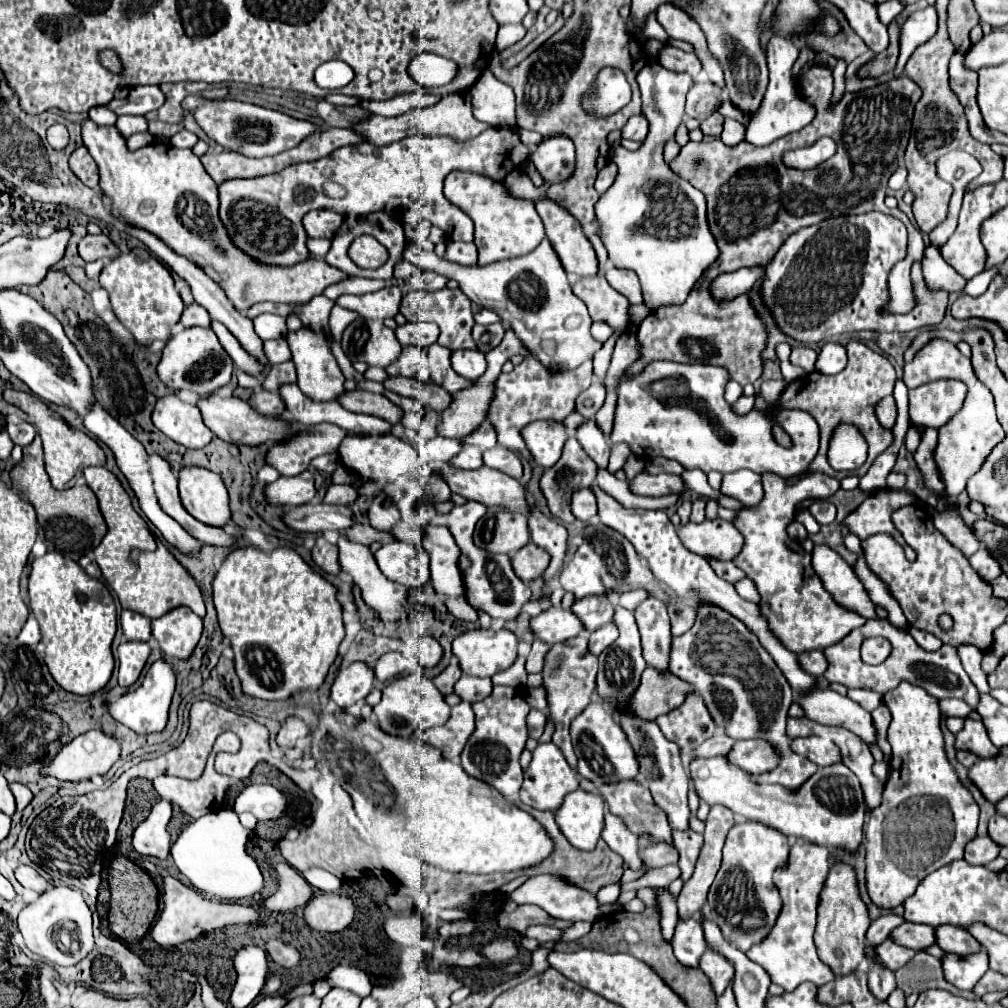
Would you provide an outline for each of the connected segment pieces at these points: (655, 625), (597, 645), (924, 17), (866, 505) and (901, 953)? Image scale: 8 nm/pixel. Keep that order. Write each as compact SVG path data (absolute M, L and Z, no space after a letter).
M650 595L634 609L634 617L642 635L644 659L650 667L668 669L668 649L672 635L666 605Z
M608 623L608 625L600 627L598 631L590 633L590 649L592 649L592 653L600 655L616 639L618 639L618 627L616 627L616 623Z
M934 5L912 13L908 17L908 21L904 21L902 31L900 31L900 57L898 57L898 65L894 69L896 77L902 75L902 69L908 61L908 57L914 53L914 49L920 47L922 43L926 43L930 37L934 37L936 31L938 31L938 13L936 13Z
M878 489L876 493L870 493L870 497L846 517L844 525L858 535L860 539L870 537L872 533L892 533L892 537L904 547L906 559L914 561L916 553L910 549L910 545L904 541L900 531L892 523L892 513L898 511L904 505L914 505L920 503L916 495L908 491L894 491L894 489Z
M888 937L884 943L880 943L876 947L876 953L880 953L880 961L884 961L884 965L888 965L894 971L904 967L914 957L912 949L906 949L902 945L898 945L892 937Z

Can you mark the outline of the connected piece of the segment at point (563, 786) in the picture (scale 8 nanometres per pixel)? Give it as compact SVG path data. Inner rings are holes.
M538 743L538 747L534 749L532 763L524 771L524 785L520 789L522 803L526 803L534 809L556 811L562 805L564 797L576 789L578 789L578 773L574 769L570 769L562 751L554 743Z

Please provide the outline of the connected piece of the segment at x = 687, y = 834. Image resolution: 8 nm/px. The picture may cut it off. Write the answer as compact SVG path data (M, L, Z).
M672 831L672 843L680 853L680 861L678 861L678 865L682 869L680 879L686 879L688 875L692 875L696 857L702 847L702 835L698 835L694 831Z

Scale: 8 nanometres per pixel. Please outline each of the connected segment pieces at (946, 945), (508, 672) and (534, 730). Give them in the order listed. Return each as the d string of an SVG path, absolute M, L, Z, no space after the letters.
M954 925L936 927L936 941L946 953L954 955L972 955L982 951L982 945L966 929Z
M518 657L514 661L512 667L496 673L492 677L494 683L502 683L502 685L516 685L516 687L524 687L526 685L526 669L524 669L524 663L526 663L526 657Z
M532 711L528 715L528 731L530 731L530 737L540 739L540 735L544 733L544 725L546 725L546 715L544 713Z

